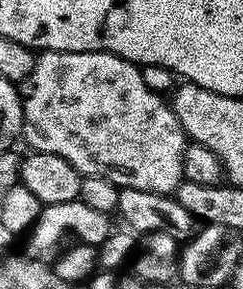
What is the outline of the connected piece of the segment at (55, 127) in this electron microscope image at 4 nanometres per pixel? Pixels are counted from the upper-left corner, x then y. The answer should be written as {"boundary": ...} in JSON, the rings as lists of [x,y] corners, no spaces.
{"boundary":[[[43,50],[34,59],[34,67],[26,81],[21,83],[20,97],[22,100],[22,134],[24,142],[30,145],[31,151],[39,154],[51,154],[60,156],[72,164],[78,173],[88,178],[103,178],[108,180],[113,186],[119,188],[127,186],[128,188],[140,188],[140,192],[156,192],[157,194],[173,195],[182,181],[182,169],[184,168],[184,148],[188,141],[184,128],[176,116],[173,105],[163,95],[152,92],[148,84],[144,84],[144,76],[141,69],[134,63],[124,60],[115,54],[108,52],[60,52],[59,50]]]}

